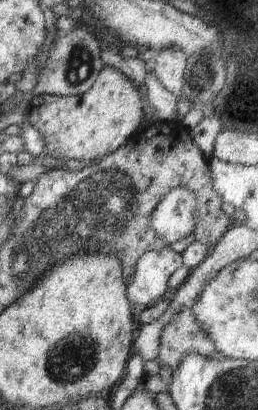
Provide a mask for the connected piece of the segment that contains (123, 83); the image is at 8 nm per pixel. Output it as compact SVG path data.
M105 64L93 88L81 96L66 97L52 94L35 96L28 106L28 123L37 129L42 137L45 137L49 156L58 160L74 159L91 164L91 161L95 159L114 153L132 139L144 118L141 107L143 99L143 91L140 88L129 81L125 75L121 75L117 69Z

